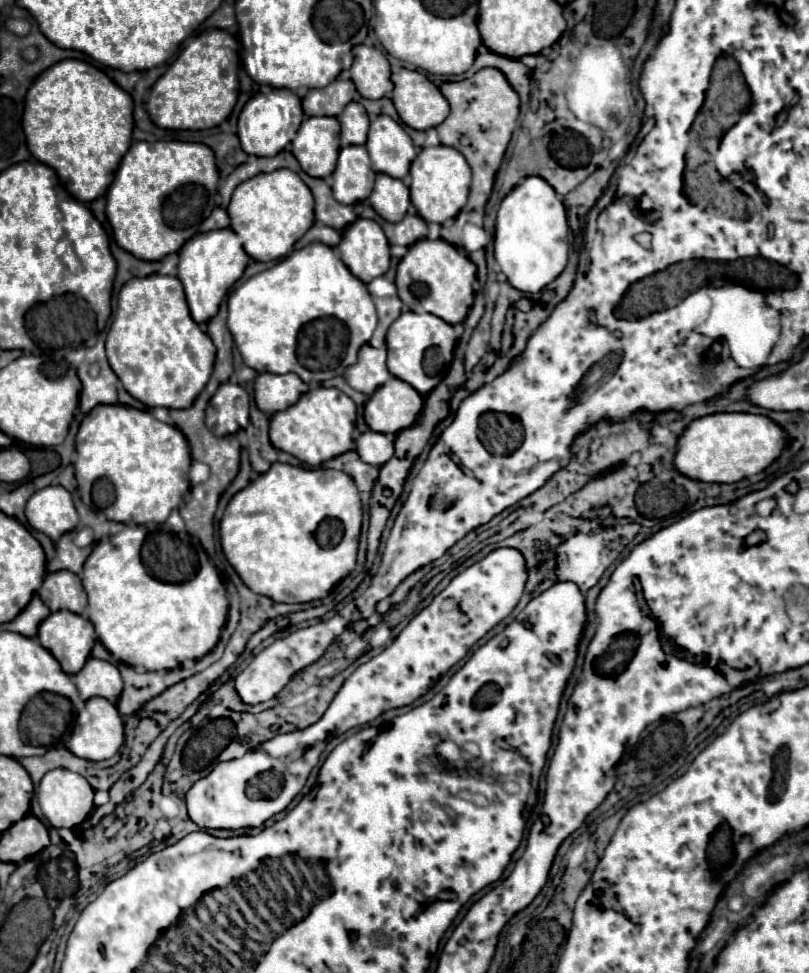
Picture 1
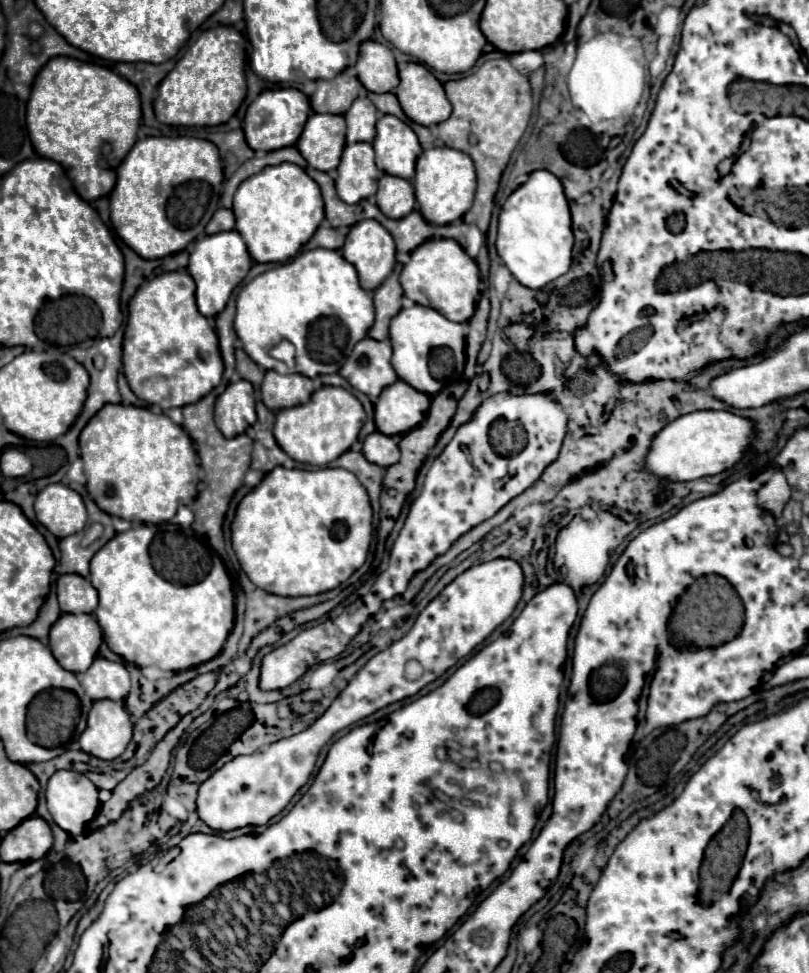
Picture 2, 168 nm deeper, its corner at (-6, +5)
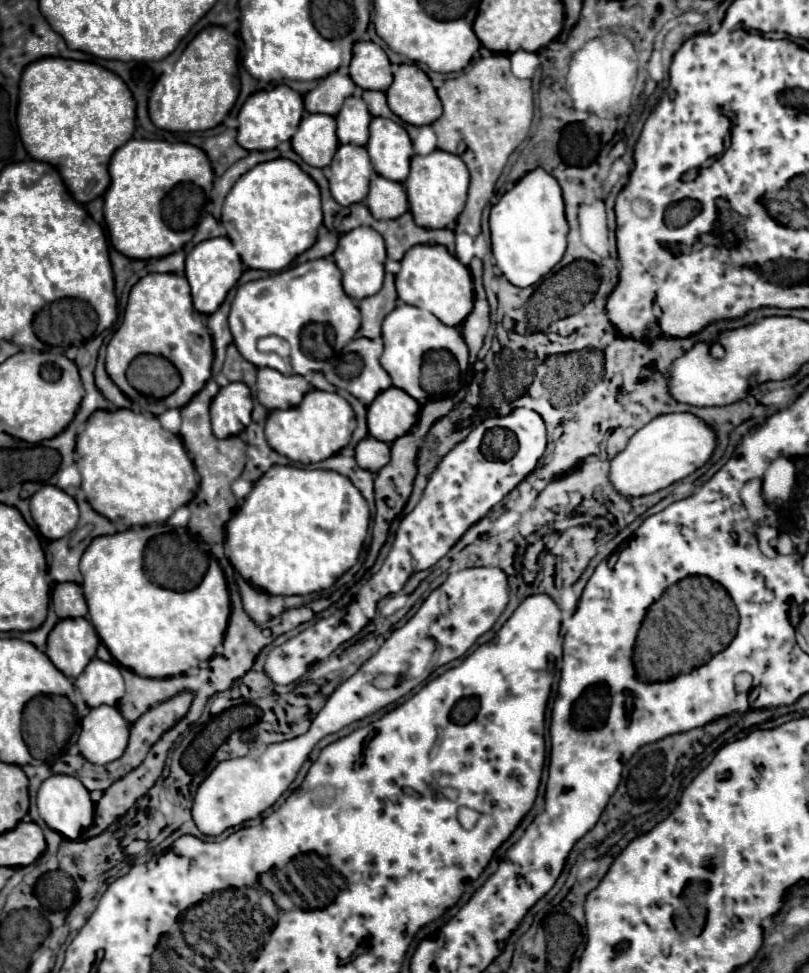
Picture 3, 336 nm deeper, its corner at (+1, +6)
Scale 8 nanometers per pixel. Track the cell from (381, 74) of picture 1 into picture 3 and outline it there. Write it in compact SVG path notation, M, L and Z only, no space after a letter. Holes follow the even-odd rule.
M356 42L352 48L350 78L362 90L388 90L392 84L392 70L386 52L374 42Z

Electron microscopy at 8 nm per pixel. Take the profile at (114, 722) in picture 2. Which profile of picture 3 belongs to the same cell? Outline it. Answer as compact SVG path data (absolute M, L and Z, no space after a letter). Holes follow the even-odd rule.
M98 706L82 718L78 736L80 754L92 764L108 764L118 760L128 744L130 724L116 706Z

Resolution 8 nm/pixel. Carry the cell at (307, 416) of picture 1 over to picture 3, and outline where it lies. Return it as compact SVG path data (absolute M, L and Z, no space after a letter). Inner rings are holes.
M310 390L298 406L288 410L272 410L264 432L270 448L274 448L278 454L294 462L316 464L340 452L350 442L354 428L356 428L354 410L342 396L338 396L336 392Z

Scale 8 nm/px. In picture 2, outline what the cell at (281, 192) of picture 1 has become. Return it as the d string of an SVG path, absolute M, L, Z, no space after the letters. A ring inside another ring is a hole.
M293 163L265 167L261 173L245 179L235 193L233 215L237 219L235 229L241 233L249 255L257 263L293 259L325 219L319 185Z

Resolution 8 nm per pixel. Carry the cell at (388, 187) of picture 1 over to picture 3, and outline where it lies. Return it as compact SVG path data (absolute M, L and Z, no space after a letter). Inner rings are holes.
M374 176L370 182L366 204L372 216L378 216L380 220L392 220L402 216L402 212L408 212L408 196L404 186L384 176Z

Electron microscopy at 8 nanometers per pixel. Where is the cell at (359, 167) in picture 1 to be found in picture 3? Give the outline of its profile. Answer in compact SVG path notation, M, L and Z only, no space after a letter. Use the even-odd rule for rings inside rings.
M340 144L329 168L330 192L338 204L350 206L366 198L374 170L364 146Z

